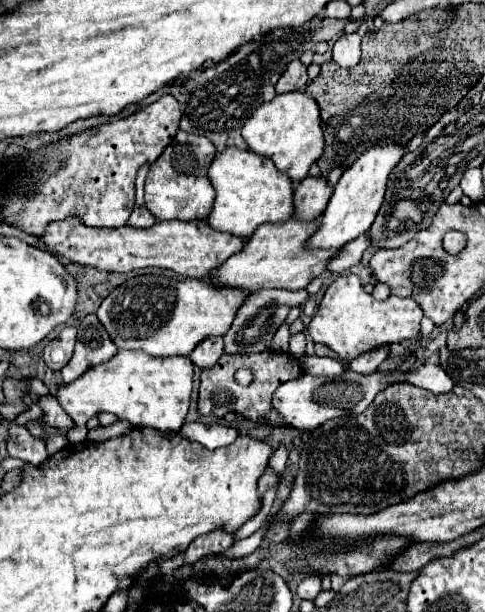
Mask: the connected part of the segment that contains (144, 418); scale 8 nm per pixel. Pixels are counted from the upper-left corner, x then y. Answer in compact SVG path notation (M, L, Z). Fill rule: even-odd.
M119 351L109 361L91 367L77 381L59 387L57 401L73 419L75 427L67 433L71 444L87 440L85 423L97 413L113 413L133 427L155 427L157 431L179 431L189 409L193 389L193 363L185 355L153 359L145 351Z

